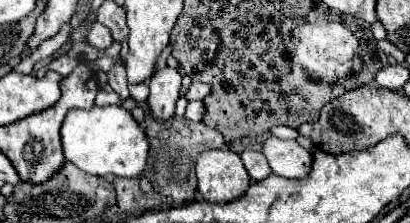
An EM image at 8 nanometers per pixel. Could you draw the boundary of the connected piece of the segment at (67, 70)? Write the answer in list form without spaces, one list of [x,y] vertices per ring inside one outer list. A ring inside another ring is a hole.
[[[62,55],[60,59],[54,59],[54,61],[50,63],[50,69],[56,71],[56,73],[60,73],[62,77],[66,77],[66,75],[70,75],[70,73],[76,69],[76,65],[78,65],[78,59],[72,59],[72,57]]]

